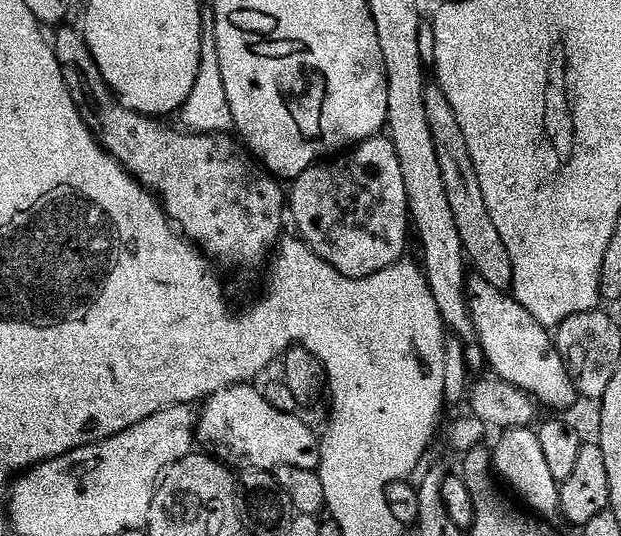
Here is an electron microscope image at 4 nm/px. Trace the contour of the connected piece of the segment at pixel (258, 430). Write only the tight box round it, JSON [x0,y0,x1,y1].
[195,381,317,465]

